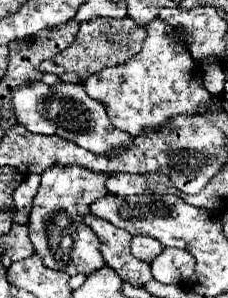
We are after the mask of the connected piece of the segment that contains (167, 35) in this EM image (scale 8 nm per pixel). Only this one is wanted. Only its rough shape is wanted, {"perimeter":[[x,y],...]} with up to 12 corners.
{"perimeter":[[156,18],[124,66],[84,84],[132,136],[210,102]]}

